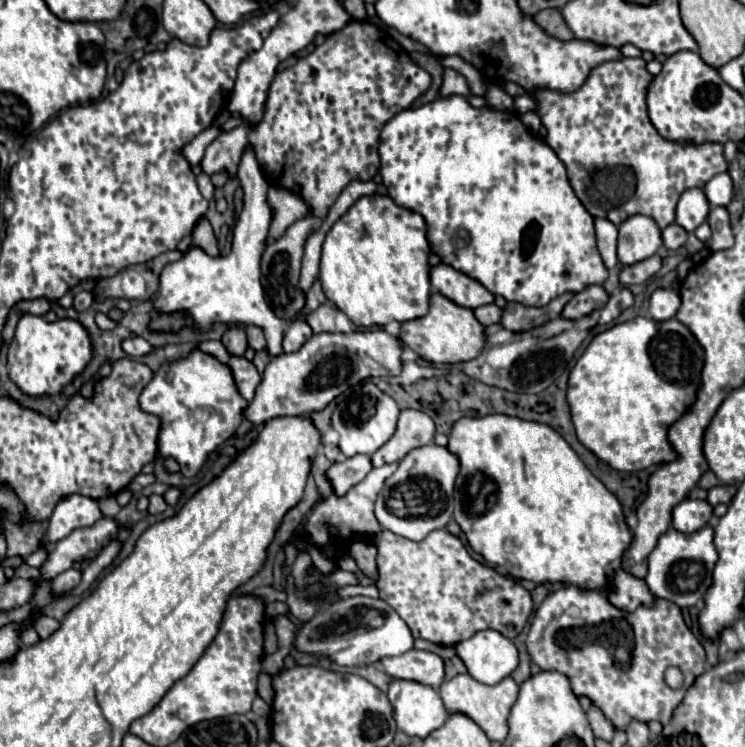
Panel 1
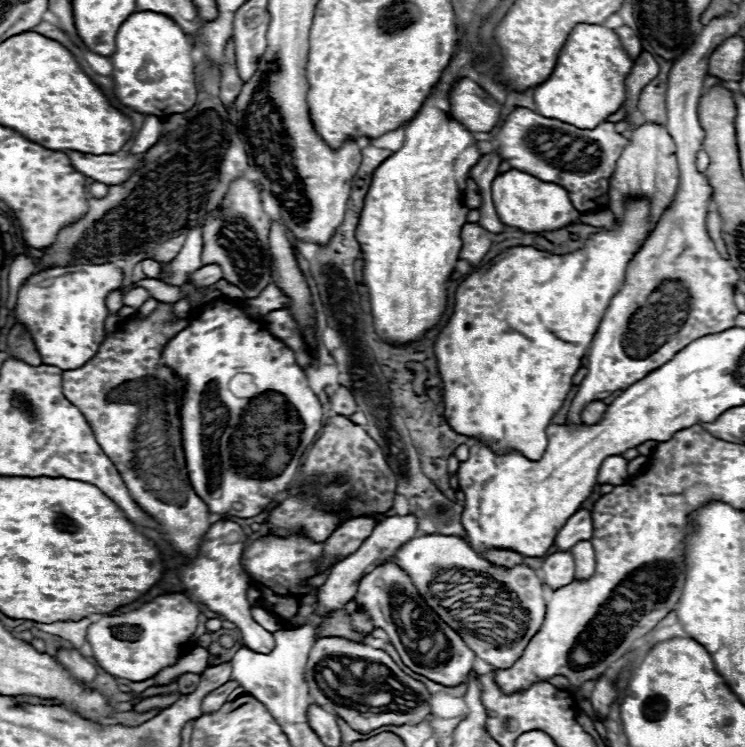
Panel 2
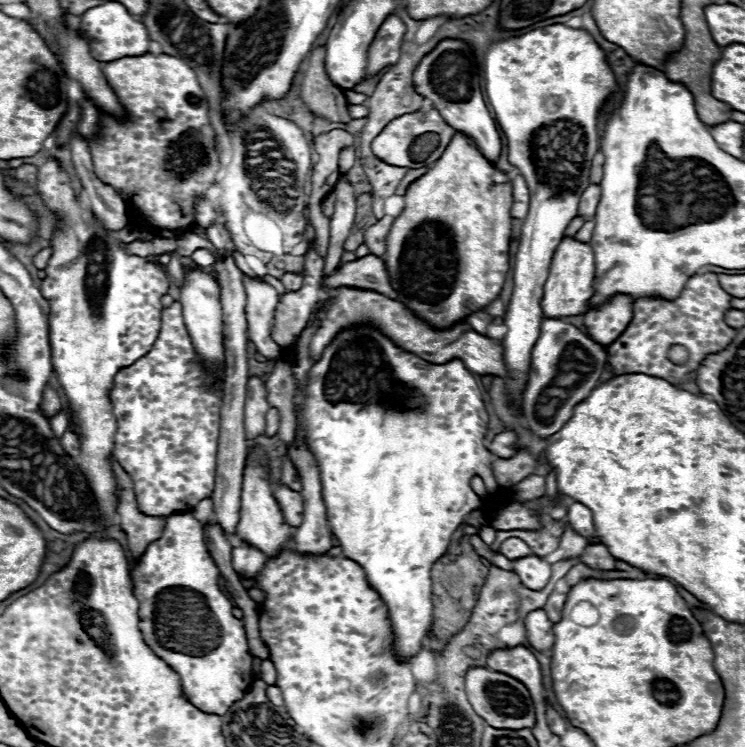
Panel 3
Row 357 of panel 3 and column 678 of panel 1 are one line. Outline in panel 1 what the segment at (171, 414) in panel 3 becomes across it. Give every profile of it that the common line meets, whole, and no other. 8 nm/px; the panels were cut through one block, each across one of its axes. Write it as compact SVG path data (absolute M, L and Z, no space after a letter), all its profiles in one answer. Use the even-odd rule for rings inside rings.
M620 58L596 66L584 86L572 94L552 90L534 92L538 100L536 114L548 130L546 144L564 162L576 196L592 216L608 218L616 226L634 214L644 214L650 216L658 228L666 228L674 222L674 208L680 194L688 188L704 188L710 178L726 172L728 166L720 144L702 144L700 148L690 144L672 144L664 140L652 124L648 124L644 88L650 78L652 76L648 74L642 58Z

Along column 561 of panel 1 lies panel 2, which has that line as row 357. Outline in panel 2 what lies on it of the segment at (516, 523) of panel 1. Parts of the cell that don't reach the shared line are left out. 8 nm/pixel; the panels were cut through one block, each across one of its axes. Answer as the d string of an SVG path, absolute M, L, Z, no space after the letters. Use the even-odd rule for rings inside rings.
M638 198L628 200L624 220L614 230L602 230L598 234L592 234L586 240L584 250L576 250L574 254L568 254L568 256L552 256L552 254L536 250L532 246L512 246L512 248L500 252L498 256L494 256L490 260L488 268L487 265L480 266L470 276L466 276L466 280L458 286L458 290L454 294L452 318L446 322L446 326L440 330L440 334L434 342L438 372L440 372L440 378L444 380L444 416L446 416L446 422L452 426L452 430L456 430L458 434L470 436L478 442L488 444L494 454L506 454L510 450L516 450L530 460L542 458L546 444L548 444L546 428L550 426L552 416L562 408L568 392L572 390L572 376L578 372L582 358L584 358L586 350L590 348L590 342L592 342L592 338L600 326L600 320L610 304L610 298L618 292L618 288L624 282L624 272L626 272L630 258L640 250L642 242L648 238L648 210L650 210L650 204L646 200L638 200Z

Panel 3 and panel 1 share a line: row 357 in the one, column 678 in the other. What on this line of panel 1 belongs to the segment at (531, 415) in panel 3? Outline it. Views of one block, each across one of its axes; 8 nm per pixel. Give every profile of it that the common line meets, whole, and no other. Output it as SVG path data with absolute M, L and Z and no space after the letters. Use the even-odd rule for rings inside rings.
M706 524L704 528L684 534L670 528L660 536L656 548L648 556L648 574L646 584L656 598L672 600L676 606L694 606L704 600L706 590L712 586L712 570L718 560L718 552L714 546L714 528Z

